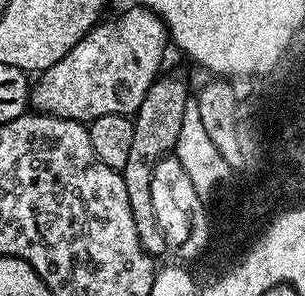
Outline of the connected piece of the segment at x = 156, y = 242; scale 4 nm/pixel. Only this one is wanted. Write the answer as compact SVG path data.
M166 75L156 79L149 93L145 93L145 101L141 101L135 111L133 145L129 148L129 158L126 159L121 172L125 181L125 193L129 193L129 205L133 209L133 221L137 225L137 237L153 257L159 257L159 254L167 251L165 237L157 225L157 216L153 214L153 169L162 159L168 158L174 152L181 137L181 125L185 125L185 109L189 102L186 81Z

